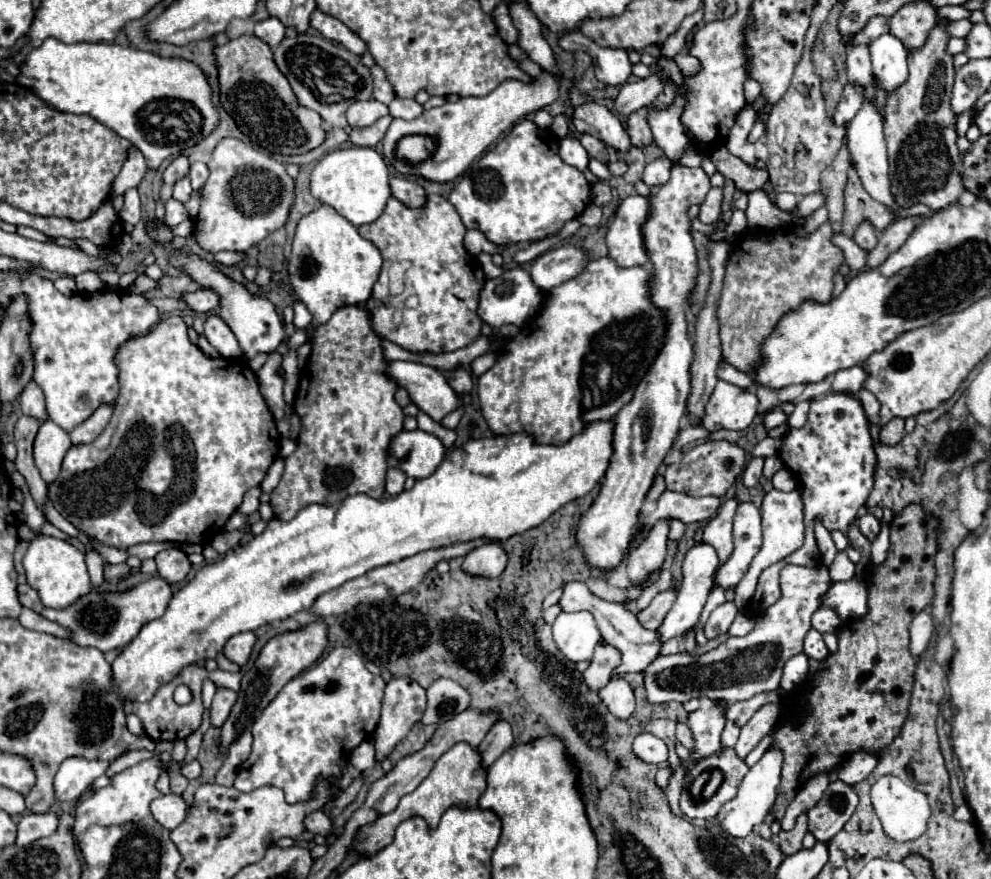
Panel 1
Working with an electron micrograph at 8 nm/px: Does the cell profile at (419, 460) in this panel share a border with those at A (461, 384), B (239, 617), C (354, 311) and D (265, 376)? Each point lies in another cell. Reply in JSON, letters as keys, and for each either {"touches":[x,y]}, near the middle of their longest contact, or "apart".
{"A":"apart","B":{"touches":[434,470]},"C":{"touches":[387,445]},"D":"apart"}

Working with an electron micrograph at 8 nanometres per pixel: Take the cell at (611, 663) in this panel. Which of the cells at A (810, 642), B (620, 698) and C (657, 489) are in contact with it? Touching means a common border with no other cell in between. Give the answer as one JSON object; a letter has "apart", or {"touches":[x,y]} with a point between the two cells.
{"A":"apart","B":{"touches":[606,683]},"C":"apart"}

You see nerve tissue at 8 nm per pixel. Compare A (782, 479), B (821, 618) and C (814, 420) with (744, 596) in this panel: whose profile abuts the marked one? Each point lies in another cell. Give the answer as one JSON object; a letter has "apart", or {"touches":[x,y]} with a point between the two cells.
{"A":{"touches":[784,490]},"B":"apart","C":{"touches":[784,556]}}

